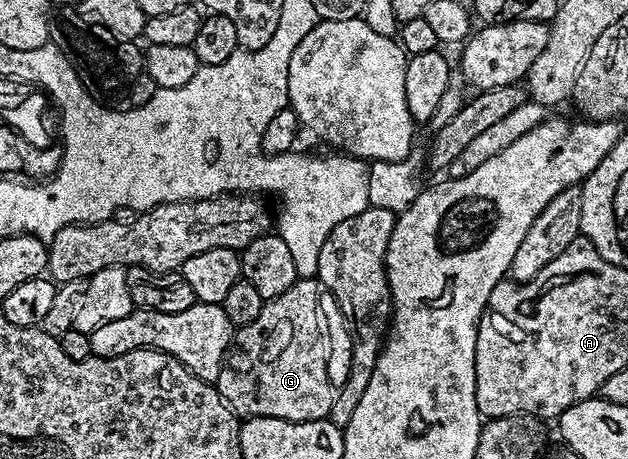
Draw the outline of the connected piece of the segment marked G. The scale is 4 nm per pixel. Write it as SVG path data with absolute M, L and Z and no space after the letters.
M315 278L297 279L296 284L290 286L290 290L286 290L286 294L278 294L278 298L267 301L262 314L258 314L258 318L254 318L254 322L250 322L235 333L234 343L224 358L224 368L214 383L217 390L220 391L222 399L232 407L237 416L241 418L265 416L266 418L282 418L283 420L323 420L331 417L337 394L334 384L332 388L332 372L328 369L332 364L332 328L328 325L328 316L324 313L323 306L320 305L320 296L322 297L322 285L319 280Z

